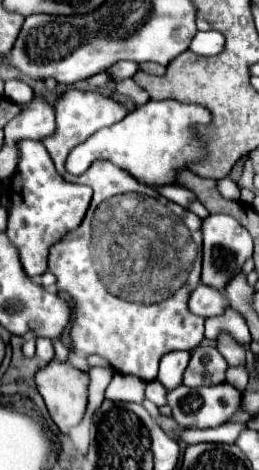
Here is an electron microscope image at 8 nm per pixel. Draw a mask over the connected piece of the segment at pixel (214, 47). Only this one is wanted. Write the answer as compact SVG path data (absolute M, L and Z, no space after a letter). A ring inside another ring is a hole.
M197 32L189 50L199 56L215 56L225 48L225 38L221 32Z

